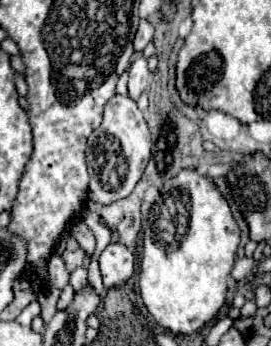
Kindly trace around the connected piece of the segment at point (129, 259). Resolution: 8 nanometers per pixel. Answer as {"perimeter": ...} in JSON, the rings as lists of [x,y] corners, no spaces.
{"perimeter":[[[109,243],[99,255],[103,285],[107,289],[123,285],[135,271],[135,257],[123,243]]]}

